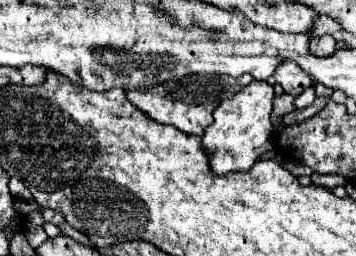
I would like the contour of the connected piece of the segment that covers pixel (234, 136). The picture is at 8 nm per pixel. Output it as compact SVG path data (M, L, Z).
M250 81L232 99L226 99L214 111L214 123L206 129L202 145L210 157L212 171L248 171L260 155L272 151L274 125L270 121L274 87L260 81Z

